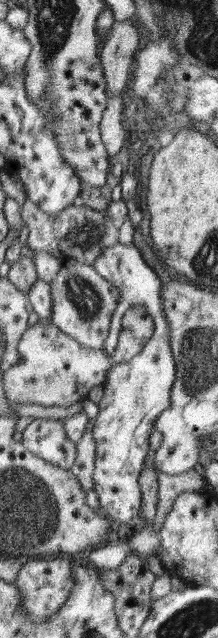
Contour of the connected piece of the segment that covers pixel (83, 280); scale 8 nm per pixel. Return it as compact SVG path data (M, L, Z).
M77 262L63 263L57 276L51 280L52 323L87 348L103 349L110 329L115 307L121 299L121 290L105 280L92 265Z

